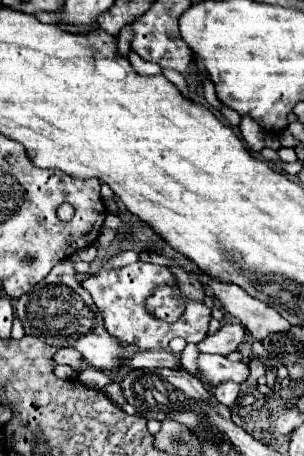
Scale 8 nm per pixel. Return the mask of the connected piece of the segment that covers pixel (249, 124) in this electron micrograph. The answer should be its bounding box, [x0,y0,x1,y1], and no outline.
[239,114,263,152]

